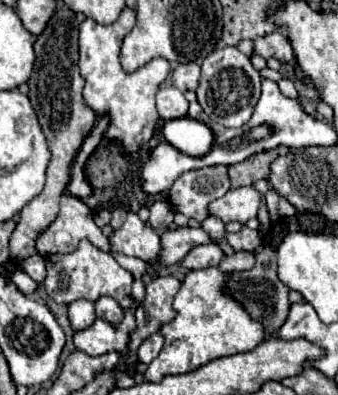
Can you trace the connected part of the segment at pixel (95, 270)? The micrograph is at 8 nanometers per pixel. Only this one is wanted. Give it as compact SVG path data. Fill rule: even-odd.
M82 240L70 254L52 254L46 258L46 278L42 282L46 294L56 304L70 304L78 298L96 302L100 296L112 296L122 308L132 308L132 274L124 270L112 254L98 250L90 240Z

